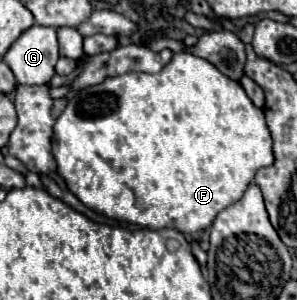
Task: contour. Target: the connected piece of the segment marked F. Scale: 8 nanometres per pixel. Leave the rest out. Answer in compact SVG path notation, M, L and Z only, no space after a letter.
M176 53L172 57L170 65L166 65L158 75L126 73L126 75L110 77L110 79L106 79L100 85L82 89L68 103L64 113L58 117L58 121L54 125L52 145L54 145L56 163L58 163L58 175L66 181L68 189L86 207L90 207L92 211L96 211L98 215L104 215L108 219L116 219L116 221L124 221L124 223L134 223L134 225L148 227L148 229L154 229L154 231L156 229L164 229L164 227L172 227L172 229L178 229L180 233L186 233L186 235L196 235L198 231L208 229L222 209L226 209L228 205L236 203L244 195L244 191L252 183L256 171L274 163L272 135L268 131L268 125L266 125L266 119L264 119L264 111L258 109L252 103L252 99L246 95L244 87L238 81L226 77L212 63L208 63L206 59L200 59L200 57L192 55L192 53Z

